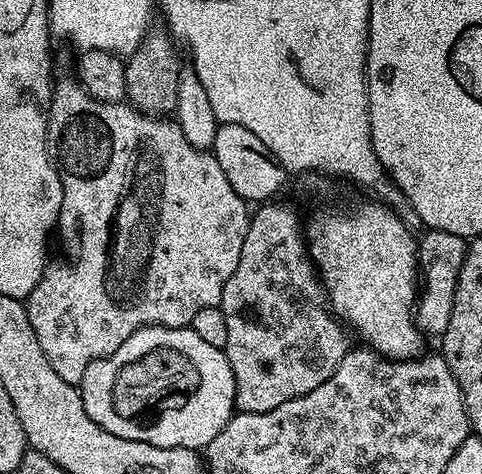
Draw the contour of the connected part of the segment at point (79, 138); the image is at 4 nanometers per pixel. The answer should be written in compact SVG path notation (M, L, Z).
M76 79L56 81L53 89L53 100L49 103L49 157L61 179L63 186L63 202L61 213L57 219L57 228L65 239L65 252L69 255L69 264L57 264L46 267L41 280L27 297L29 321L35 330L35 338L39 338L39 346L43 346L43 354L47 354L47 362L63 378L63 382L80 385L83 374L87 374L87 366L96 360L104 360L106 356L115 354L135 330L146 328L149 324L158 324L168 328L190 327L199 314L199 310L216 308L220 305L223 286L231 274L235 274L235 266L239 266L239 254L243 251L243 238L247 238L251 219L250 205L242 196L235 194L231 182L227 182L227 174L219 167L219 162L212 151L196 148L187 142L186 135L173 118L158 118L152 114L137 111L128 102L108 104L96 100L87 94Z

